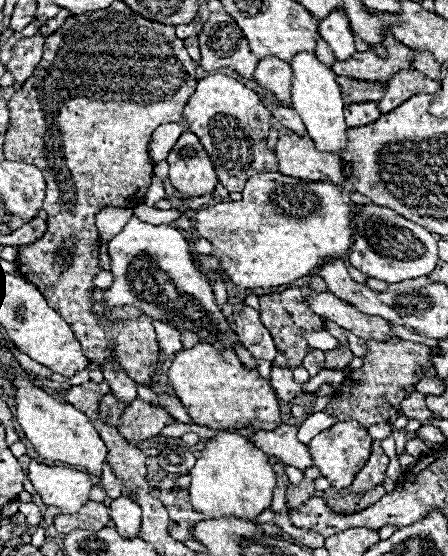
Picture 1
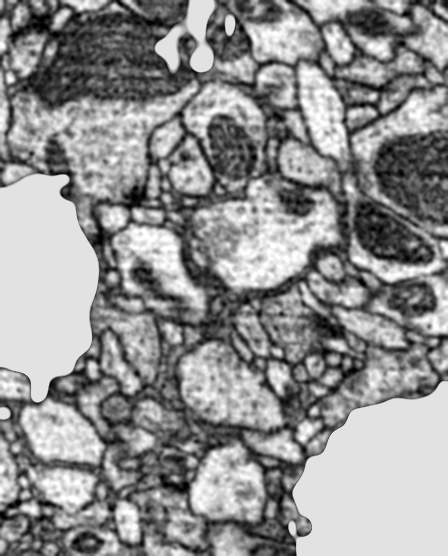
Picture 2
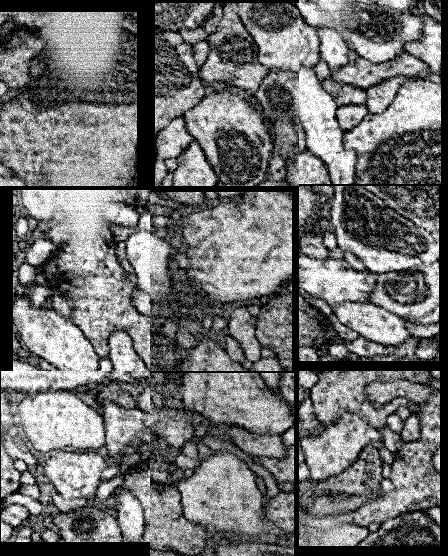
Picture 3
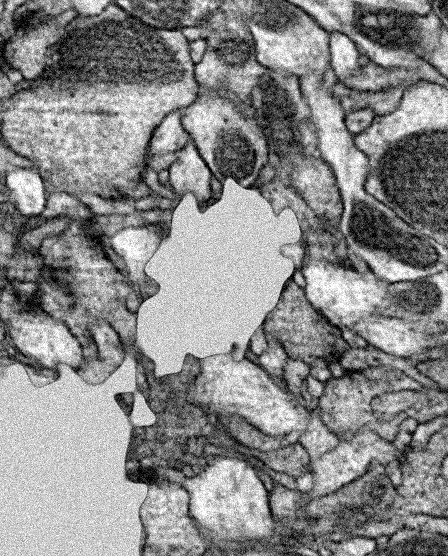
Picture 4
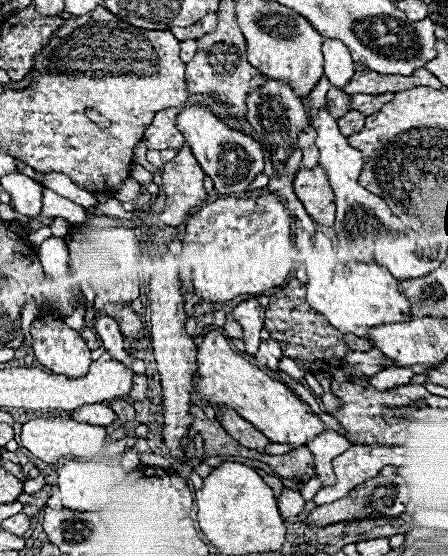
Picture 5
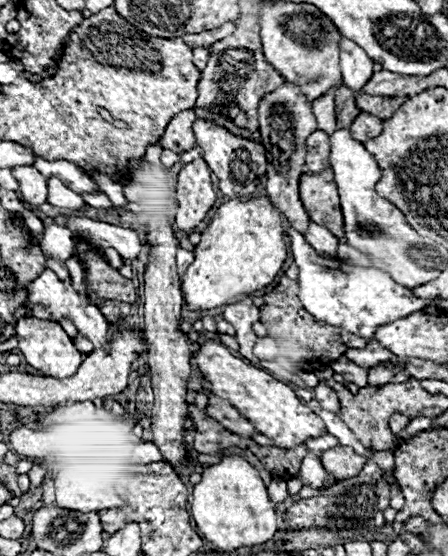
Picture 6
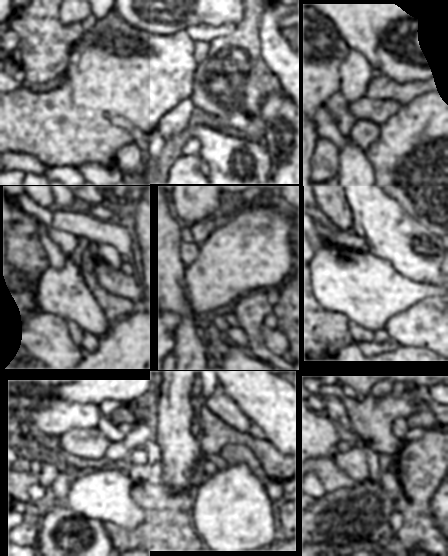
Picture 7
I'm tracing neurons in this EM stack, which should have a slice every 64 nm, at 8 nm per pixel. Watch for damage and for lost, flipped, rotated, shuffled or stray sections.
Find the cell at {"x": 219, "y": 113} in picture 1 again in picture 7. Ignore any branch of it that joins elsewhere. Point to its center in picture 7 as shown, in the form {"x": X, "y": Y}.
{"x": 234, "y": 164}

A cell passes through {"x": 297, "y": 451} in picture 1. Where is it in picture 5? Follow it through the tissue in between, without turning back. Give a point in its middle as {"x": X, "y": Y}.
{"x": 238, "y": 429}

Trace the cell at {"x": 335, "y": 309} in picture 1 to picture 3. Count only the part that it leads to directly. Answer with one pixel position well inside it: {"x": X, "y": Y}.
{"x": 373, "y": 322}

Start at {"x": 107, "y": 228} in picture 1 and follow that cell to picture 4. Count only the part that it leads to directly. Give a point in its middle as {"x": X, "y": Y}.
{"x": 100, "y": 206}

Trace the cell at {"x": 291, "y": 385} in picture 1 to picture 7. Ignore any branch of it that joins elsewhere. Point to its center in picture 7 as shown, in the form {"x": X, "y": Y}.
{"x": 274, "y": 339}

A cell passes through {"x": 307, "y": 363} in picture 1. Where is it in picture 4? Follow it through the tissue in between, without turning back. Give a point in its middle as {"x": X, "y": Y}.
{"x": 320, "y": 370}

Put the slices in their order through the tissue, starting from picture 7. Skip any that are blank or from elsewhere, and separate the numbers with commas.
7, 6, 5, 4, 3, 2, 1

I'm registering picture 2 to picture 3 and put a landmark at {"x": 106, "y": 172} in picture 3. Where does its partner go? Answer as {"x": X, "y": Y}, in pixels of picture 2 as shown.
{"x": 119, "y": 161}

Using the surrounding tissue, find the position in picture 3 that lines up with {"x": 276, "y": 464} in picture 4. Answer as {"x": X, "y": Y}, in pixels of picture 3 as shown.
{"x": 270, "y": 465}

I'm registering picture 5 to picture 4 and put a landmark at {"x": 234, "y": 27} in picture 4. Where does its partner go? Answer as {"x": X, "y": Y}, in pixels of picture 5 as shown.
{"x": 224, "y": 28}

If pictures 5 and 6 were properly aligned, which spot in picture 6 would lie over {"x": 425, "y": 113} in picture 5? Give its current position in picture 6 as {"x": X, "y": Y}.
{"x": 441, "y": 116}

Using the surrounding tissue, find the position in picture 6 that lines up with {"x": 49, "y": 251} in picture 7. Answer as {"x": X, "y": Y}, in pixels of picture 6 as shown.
{"x": 47, "y": 252}

